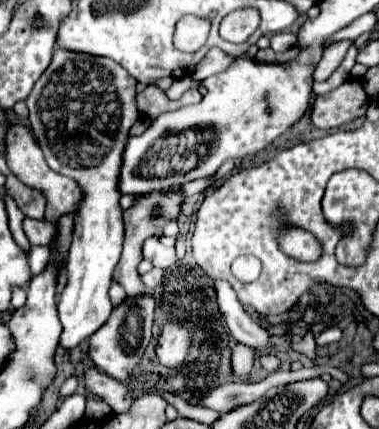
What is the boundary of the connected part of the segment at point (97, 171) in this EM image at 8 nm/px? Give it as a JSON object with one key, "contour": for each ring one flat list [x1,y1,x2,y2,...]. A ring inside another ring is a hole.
{"contour":[[60,47,54,51,52,63,36,81,26,105,30,109,30,127,32,133,44,151,46,163,58,171,74,179,80,187,82,199,78,203,78,211,74,215,74,239,70,243,70,257,68,257,68,285,58,299,58,315,64,327,60,345,70,349,76,347,80,341,96,333,112,313,108,289,112,283,112,271,120,259,122,241,124,241,124,223,122,215,124,209,120,205,122,193,118,191,118,171,122,169,122,151,126,149,126,139,130,127,142,117,138,115,136,99,136,79,118,63,106,57,82,55,76,51,62,51]]}

